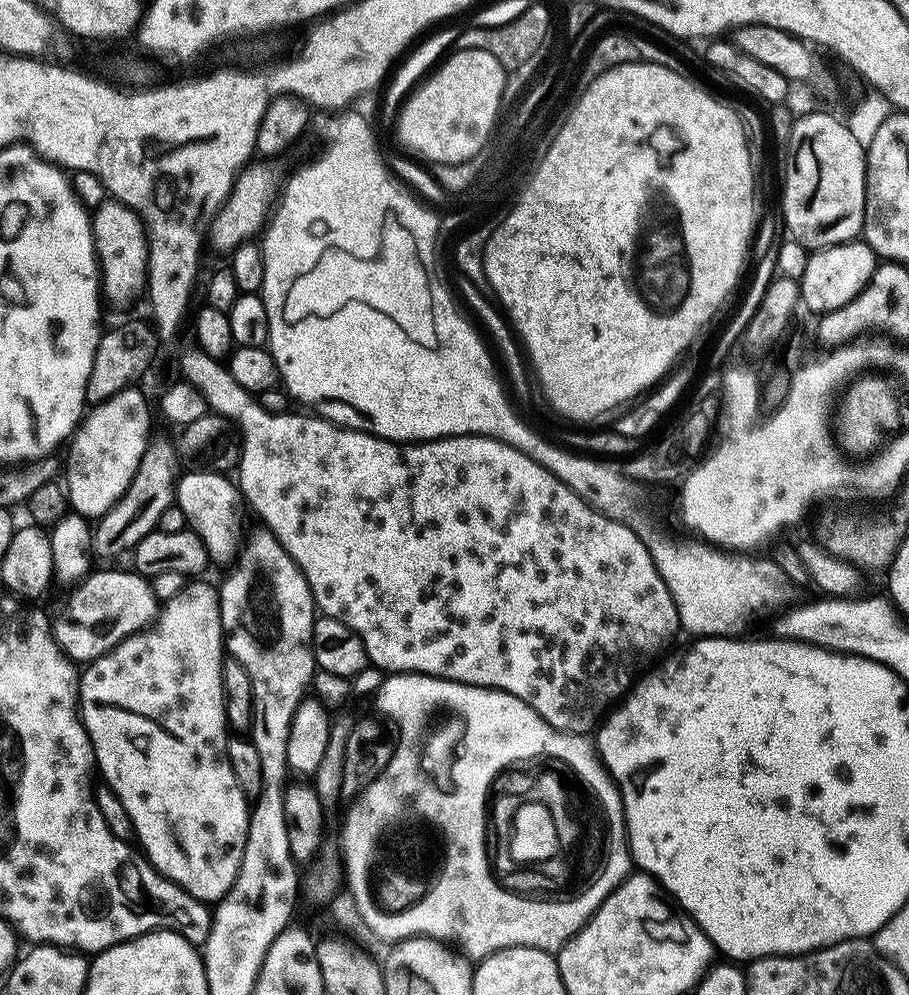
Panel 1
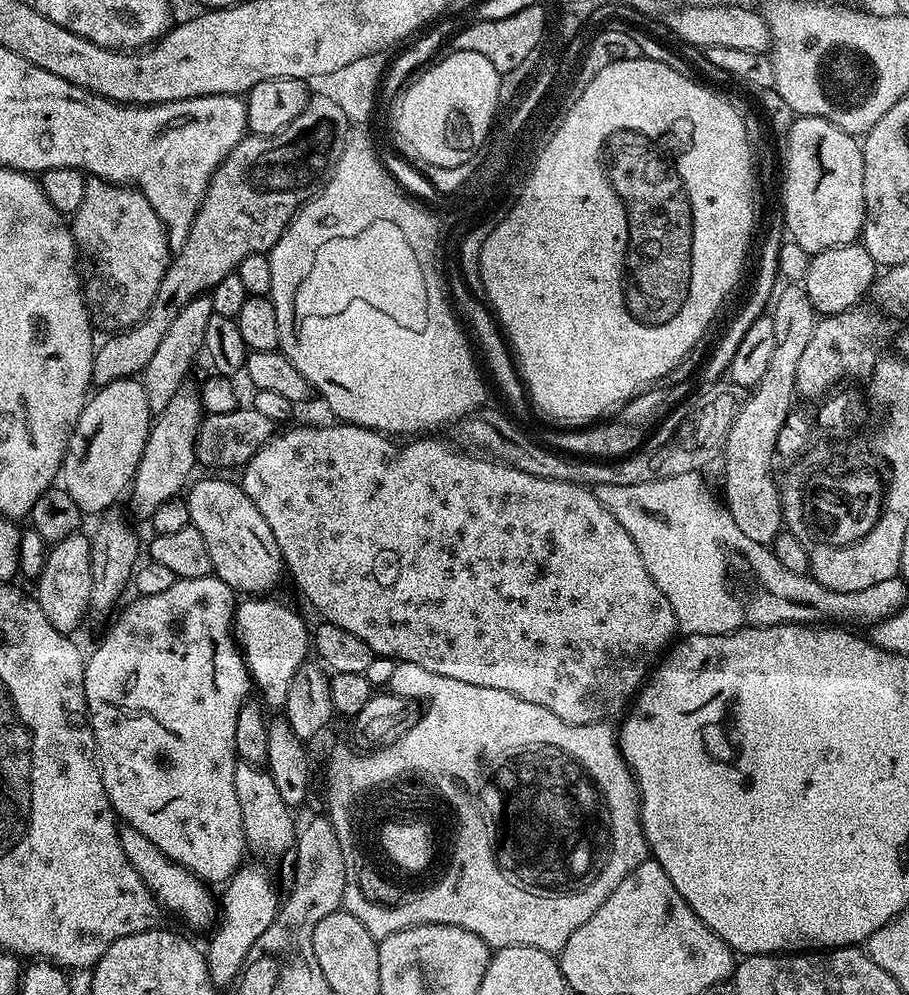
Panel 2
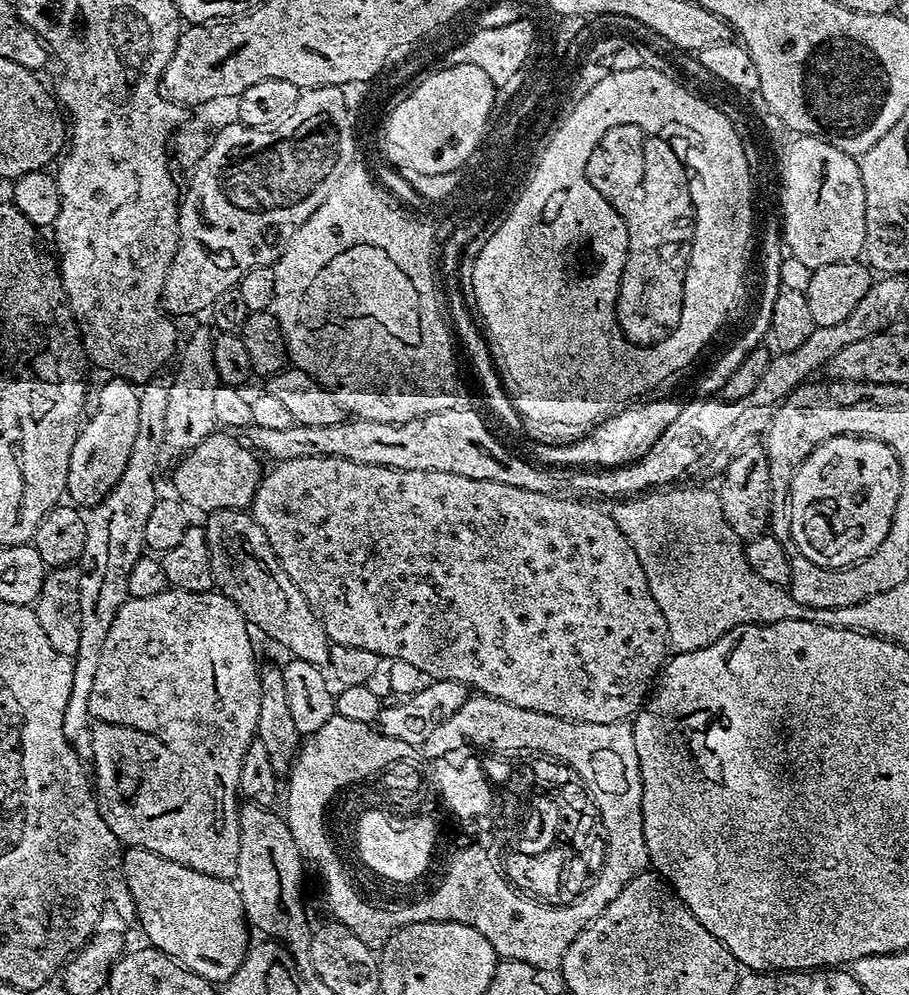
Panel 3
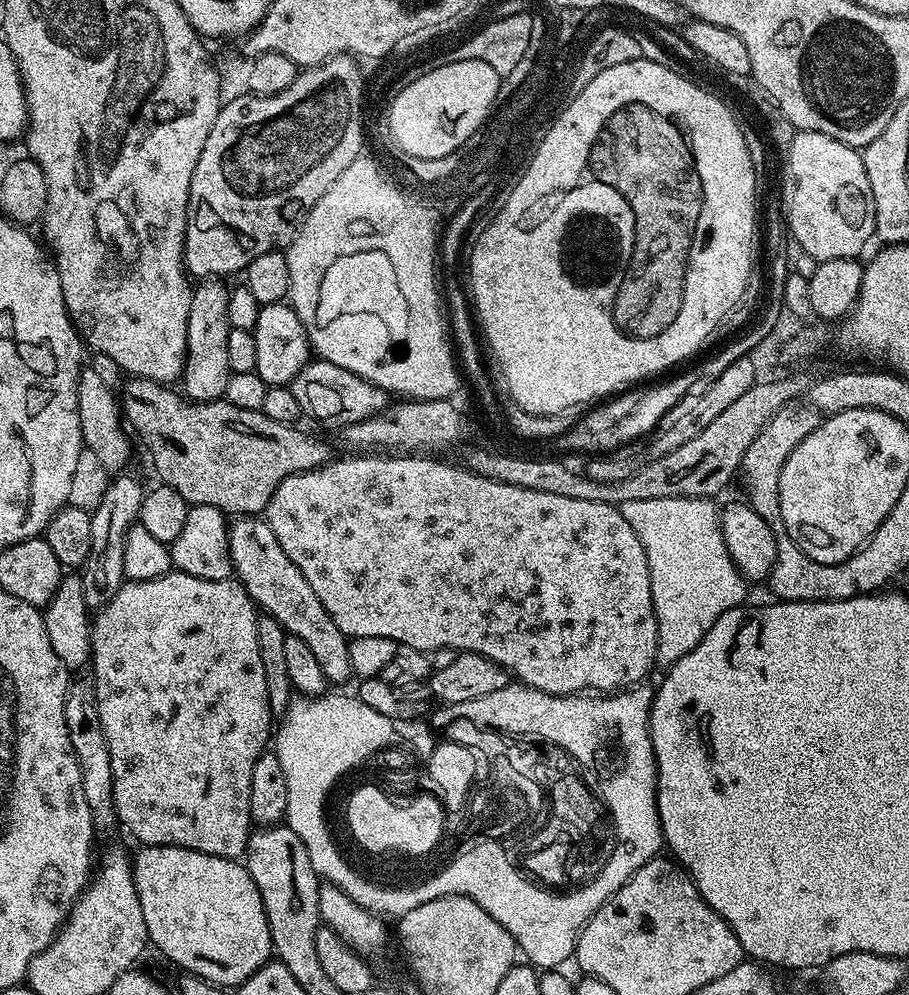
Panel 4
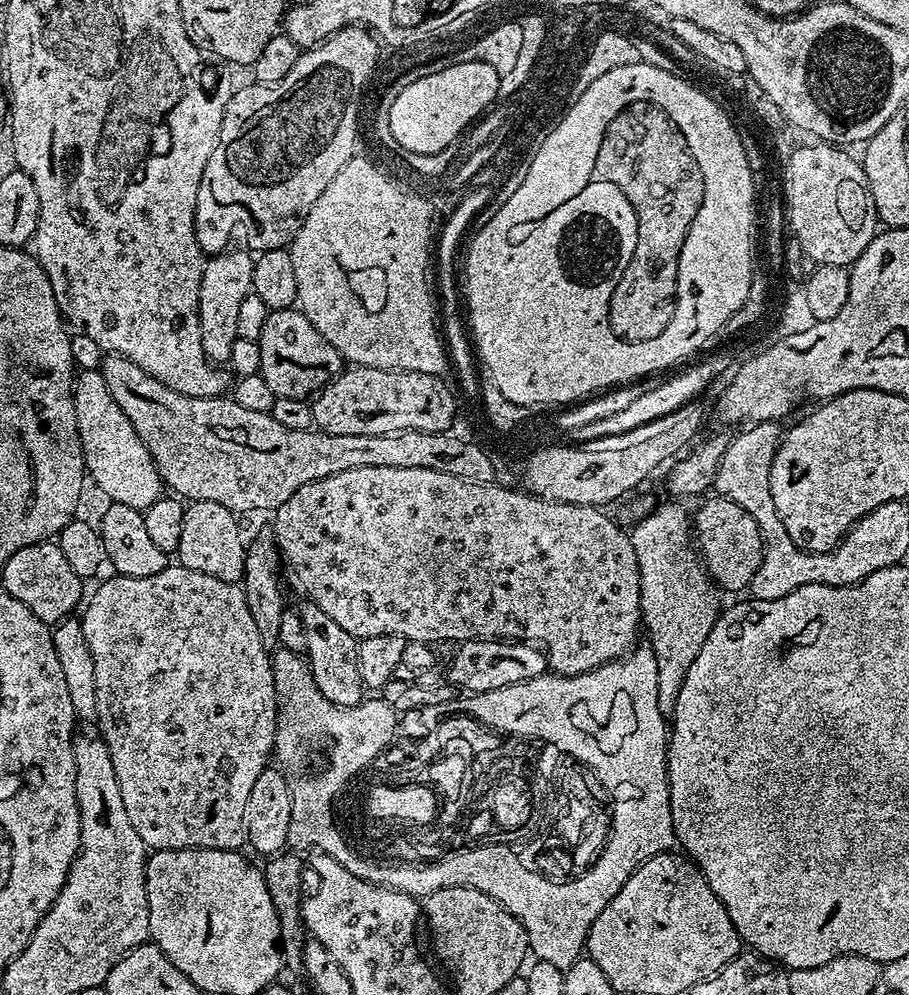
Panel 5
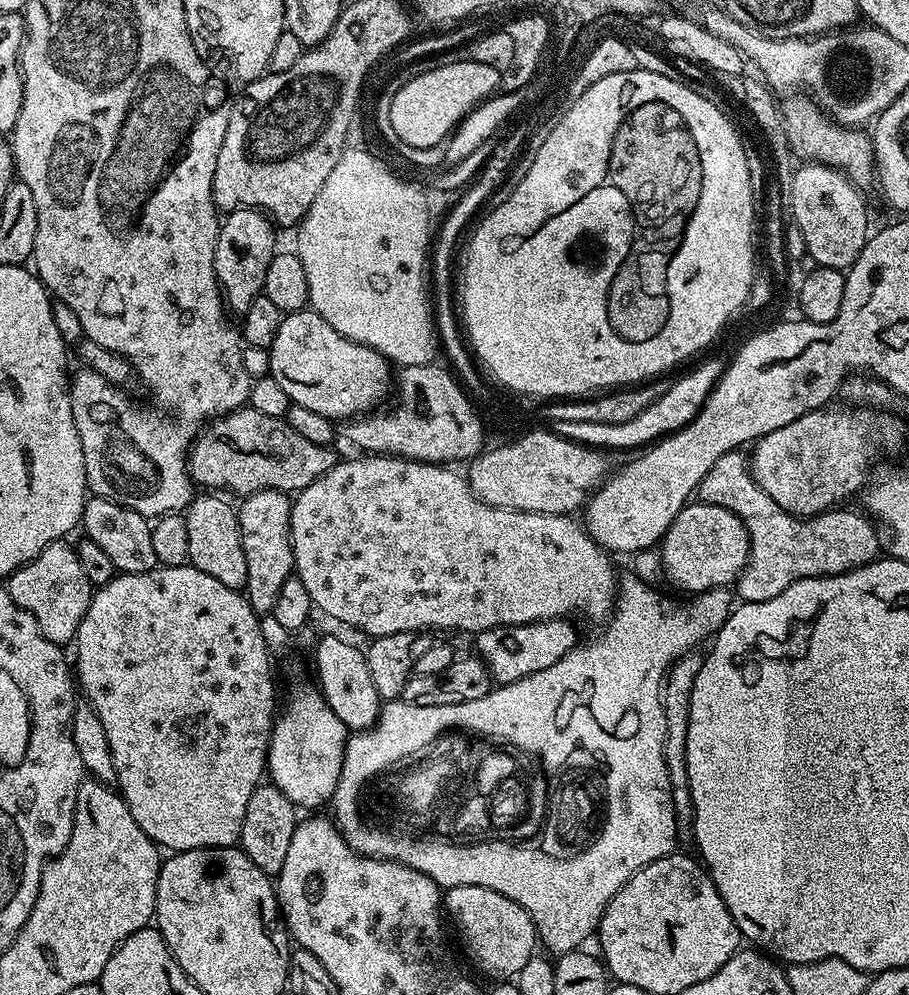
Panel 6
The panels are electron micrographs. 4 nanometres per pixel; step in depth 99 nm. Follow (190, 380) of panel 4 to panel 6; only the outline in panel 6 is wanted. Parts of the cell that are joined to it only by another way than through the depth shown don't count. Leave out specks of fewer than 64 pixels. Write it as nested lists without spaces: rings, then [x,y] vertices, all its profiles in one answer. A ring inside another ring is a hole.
[[[241,206],[231,209],[223,217],[214,246],[214,270],[227,307],[231,311],[233,308],[236,314],[250,310],[250,302],[263,293],[266,269],[278,251],[275,230],[273,221],[259,208]]]

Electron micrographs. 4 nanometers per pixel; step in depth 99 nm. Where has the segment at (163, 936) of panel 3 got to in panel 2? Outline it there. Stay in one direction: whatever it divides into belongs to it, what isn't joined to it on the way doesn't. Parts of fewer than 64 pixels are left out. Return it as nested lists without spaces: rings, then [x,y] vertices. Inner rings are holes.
[[[124,826],[119,829],[122,850],[126,858],[130,858],[130,866],[138,870],[142,882],[152,891],[152,895],[160,903],[161,909],[173,912],[176,916],[181,916],[192,928],[204,928],[208,923],[211,925],[218,916],[218,904],[212,901],[209,885],[205,881],[199,880],[192,872],[187,872],[180,864],[176,864],[150,838],[146,838],[138,830]]]

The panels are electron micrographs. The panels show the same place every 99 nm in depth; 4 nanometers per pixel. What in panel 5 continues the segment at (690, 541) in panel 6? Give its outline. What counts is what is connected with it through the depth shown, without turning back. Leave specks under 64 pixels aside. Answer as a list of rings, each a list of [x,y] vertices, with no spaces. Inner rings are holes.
[[[717,495],[711,499],[705,499],[705,504],[694,512],[694,544],[699,559],[708,569],[708,575],[725,593],[740,592],[743,588],[745,591],[754,574],[758,574],[758,566],[762,566],[764,557],[764,539],[758,530],[758,522],[754,522],[738,502]]]

